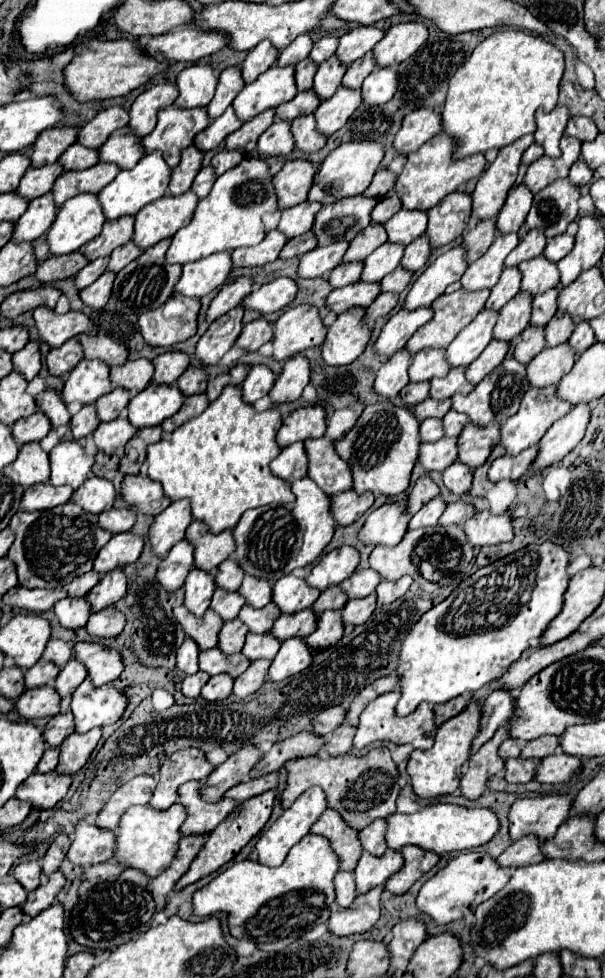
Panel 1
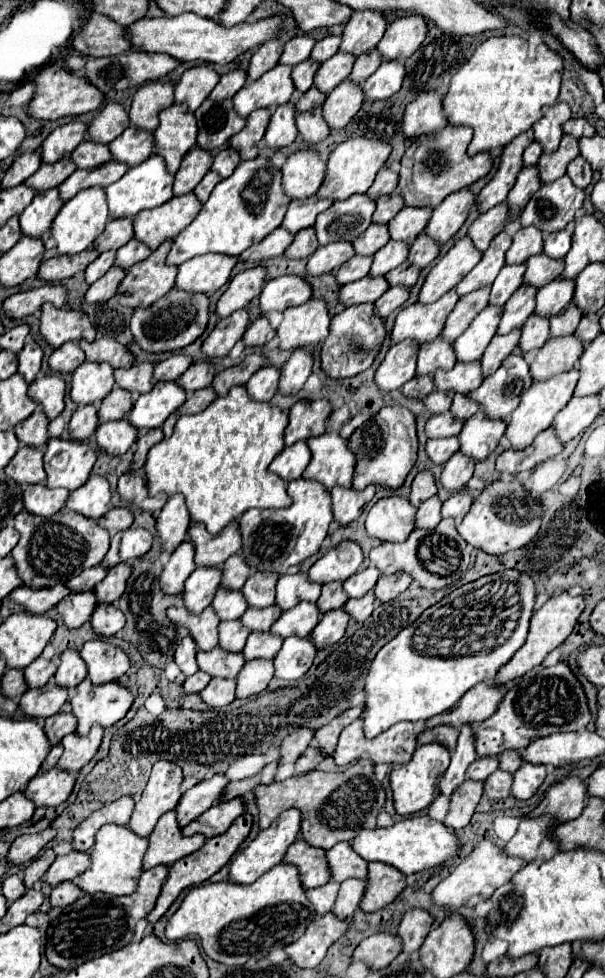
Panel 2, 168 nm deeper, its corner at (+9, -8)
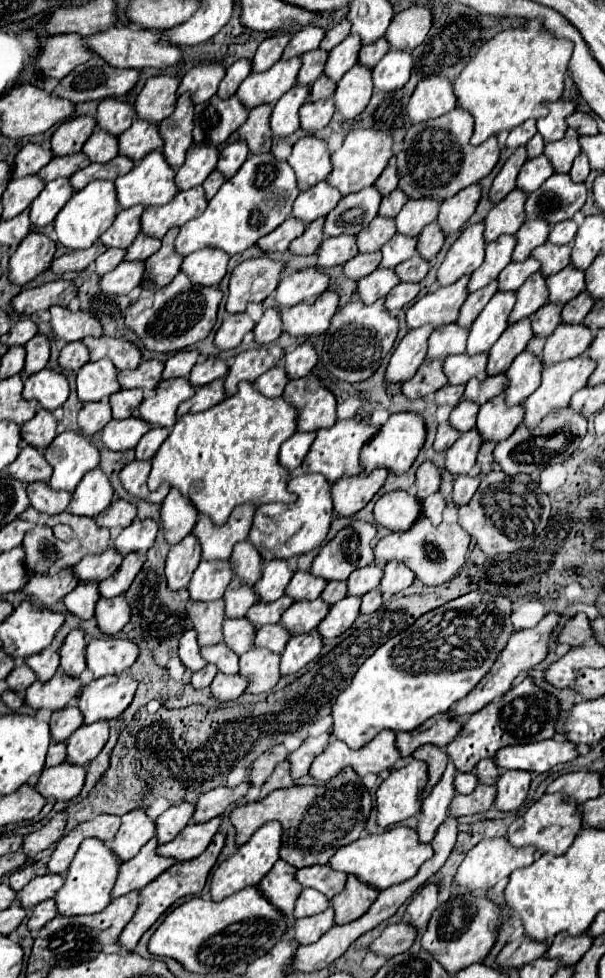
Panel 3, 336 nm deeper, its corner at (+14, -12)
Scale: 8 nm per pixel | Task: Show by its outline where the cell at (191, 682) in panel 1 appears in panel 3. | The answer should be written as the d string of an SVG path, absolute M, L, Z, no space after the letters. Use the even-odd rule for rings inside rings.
M206 664L206 668L202 668L200 672L194 672L192 674L192 686L194 688L204 688L204 686L210 686L214 676L216 676L218 668L214 664Z

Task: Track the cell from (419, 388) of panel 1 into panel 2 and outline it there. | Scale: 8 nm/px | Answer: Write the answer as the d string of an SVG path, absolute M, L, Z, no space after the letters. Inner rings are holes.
M431 376L413 378L413 380L409 380L401 390L403 390L403 394L405 394L407 398L423 398L423 396L427 396L429 392L433 392Z

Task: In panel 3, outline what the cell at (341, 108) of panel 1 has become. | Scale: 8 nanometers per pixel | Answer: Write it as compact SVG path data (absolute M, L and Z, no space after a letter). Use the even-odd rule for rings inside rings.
M364 64L352 66L338 82L334 94L336 112L346 120L356 118L370 102L372 88L372 68L366 68Z

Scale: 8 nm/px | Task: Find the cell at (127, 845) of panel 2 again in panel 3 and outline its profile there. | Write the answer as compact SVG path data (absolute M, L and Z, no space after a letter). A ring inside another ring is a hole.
M84 840L70 862L70 868L66 872L66 882L54 896L56 908L60 916L82 916L82 914L96 914L102 912L110 902L110 890L114 888L114 880L118 876L120 862L114 854L110 854L110 848L102 844L100 840Z

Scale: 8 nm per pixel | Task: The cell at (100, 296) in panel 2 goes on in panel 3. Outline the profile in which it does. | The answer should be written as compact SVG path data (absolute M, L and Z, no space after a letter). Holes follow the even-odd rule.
M122 262L118 268L102 276L102 290L106 294L128 294L136 286L142 284L144 278L144 262Z

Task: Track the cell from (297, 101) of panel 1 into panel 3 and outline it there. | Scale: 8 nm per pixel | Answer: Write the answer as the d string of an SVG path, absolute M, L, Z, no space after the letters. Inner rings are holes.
M322 74L312 86L310 86L310 100L330 98L336 92L336 82L330 80L326 74Z

